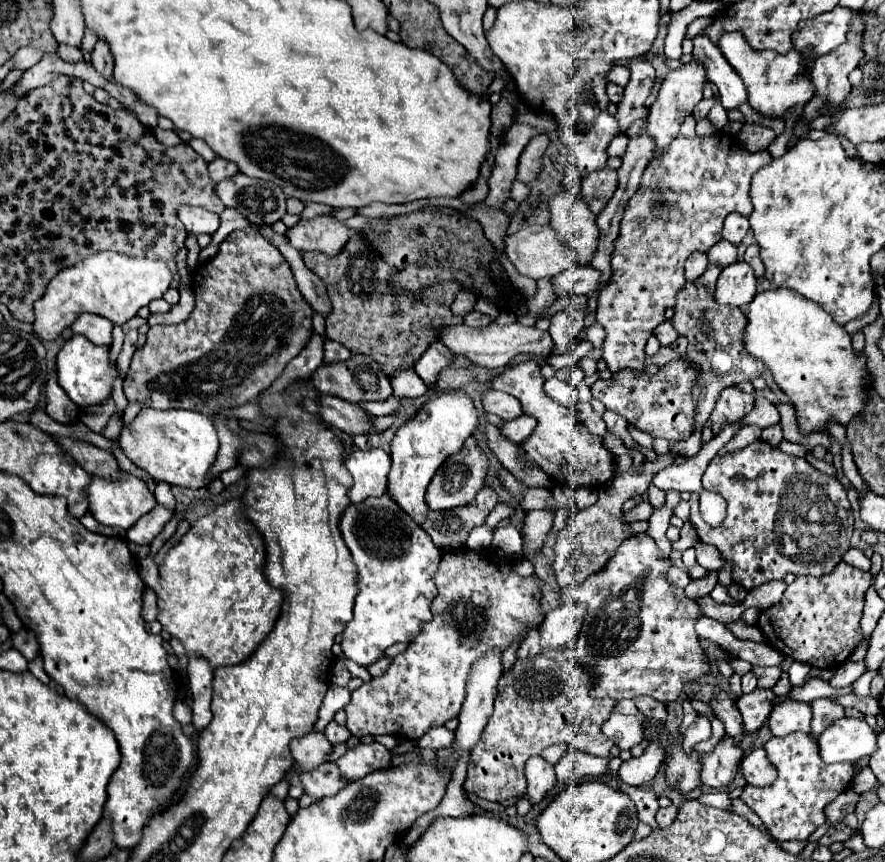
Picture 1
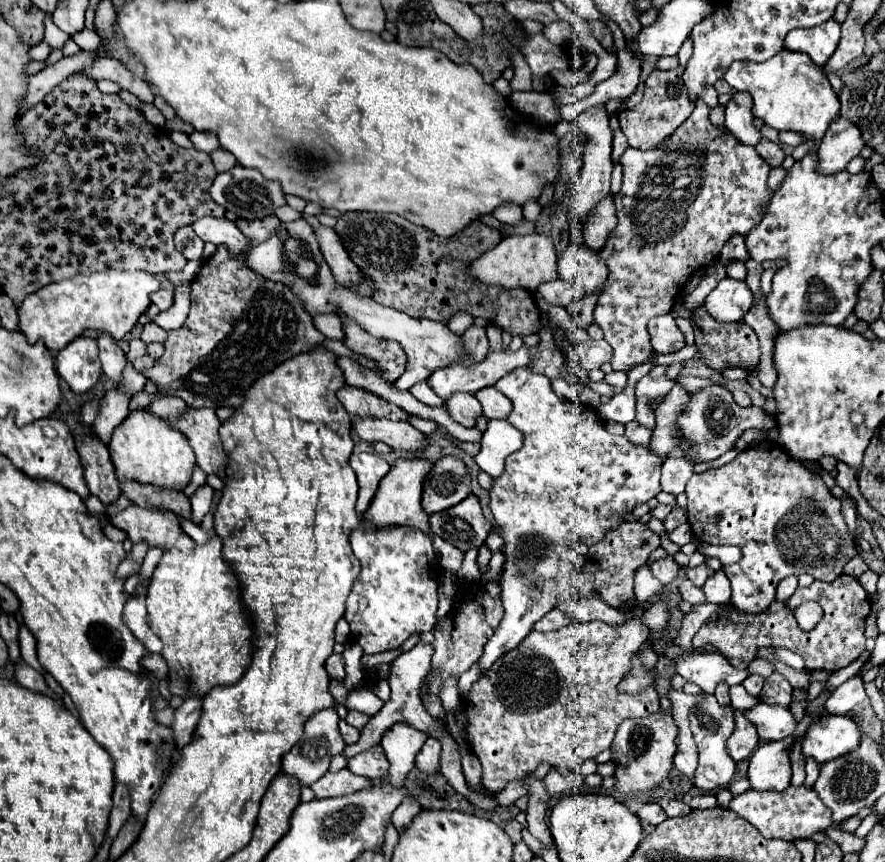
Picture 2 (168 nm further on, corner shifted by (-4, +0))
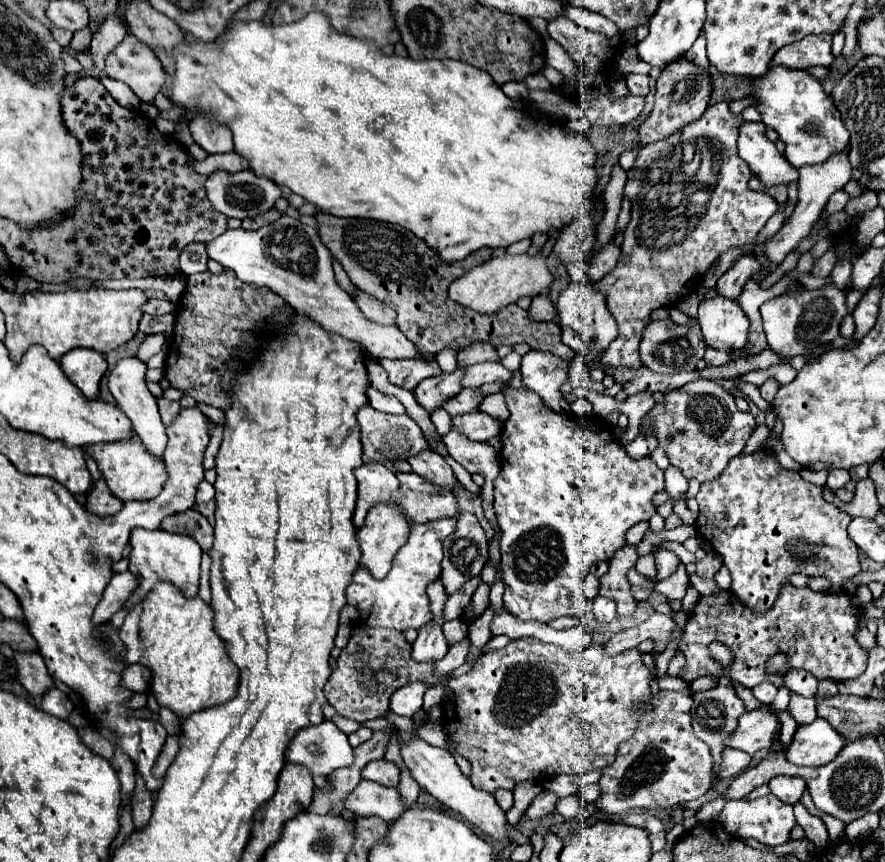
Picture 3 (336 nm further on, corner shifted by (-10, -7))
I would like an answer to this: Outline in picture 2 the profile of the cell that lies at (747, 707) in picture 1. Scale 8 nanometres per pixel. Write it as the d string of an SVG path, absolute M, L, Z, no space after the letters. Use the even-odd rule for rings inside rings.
M735 711L735 731L731 733L731 737L727 741L727 751L729 751L731 759L735 763L749 759L753 749L757 747L757 743L759 743L759 739L757 739L753 725L749 725L749 721L745 721L743 711Z

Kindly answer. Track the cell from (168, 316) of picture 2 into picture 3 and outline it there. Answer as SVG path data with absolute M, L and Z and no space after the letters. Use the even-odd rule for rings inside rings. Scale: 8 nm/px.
M171 330L146 336L137 351L136 357L145 363L150 357L162 350L163 344L167 342L169 338L171 338Z

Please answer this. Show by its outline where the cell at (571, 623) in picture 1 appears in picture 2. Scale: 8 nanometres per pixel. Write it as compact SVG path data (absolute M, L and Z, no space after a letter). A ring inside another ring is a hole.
M601 597L579 599L571 619L579 621L579 623L589 623L589 621L603 621L607 625L621 625L621 623L625 623L623 613L613 609L611 605L605 605L605 601L601 601Z

